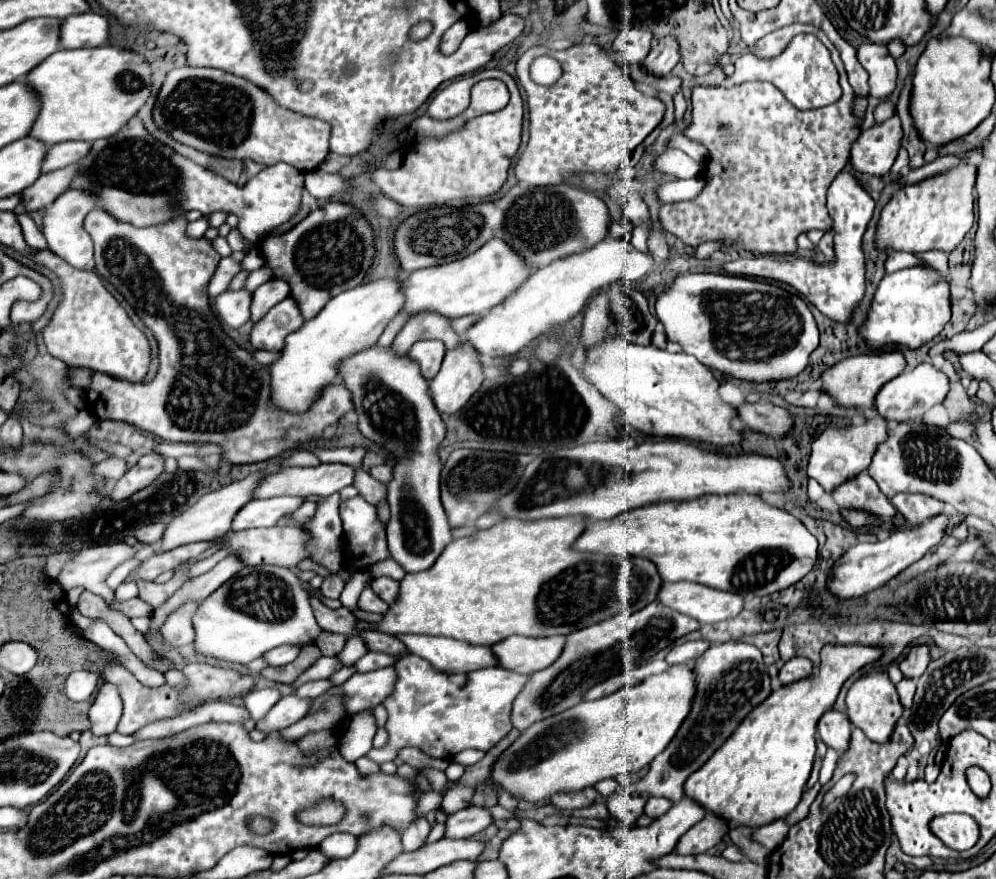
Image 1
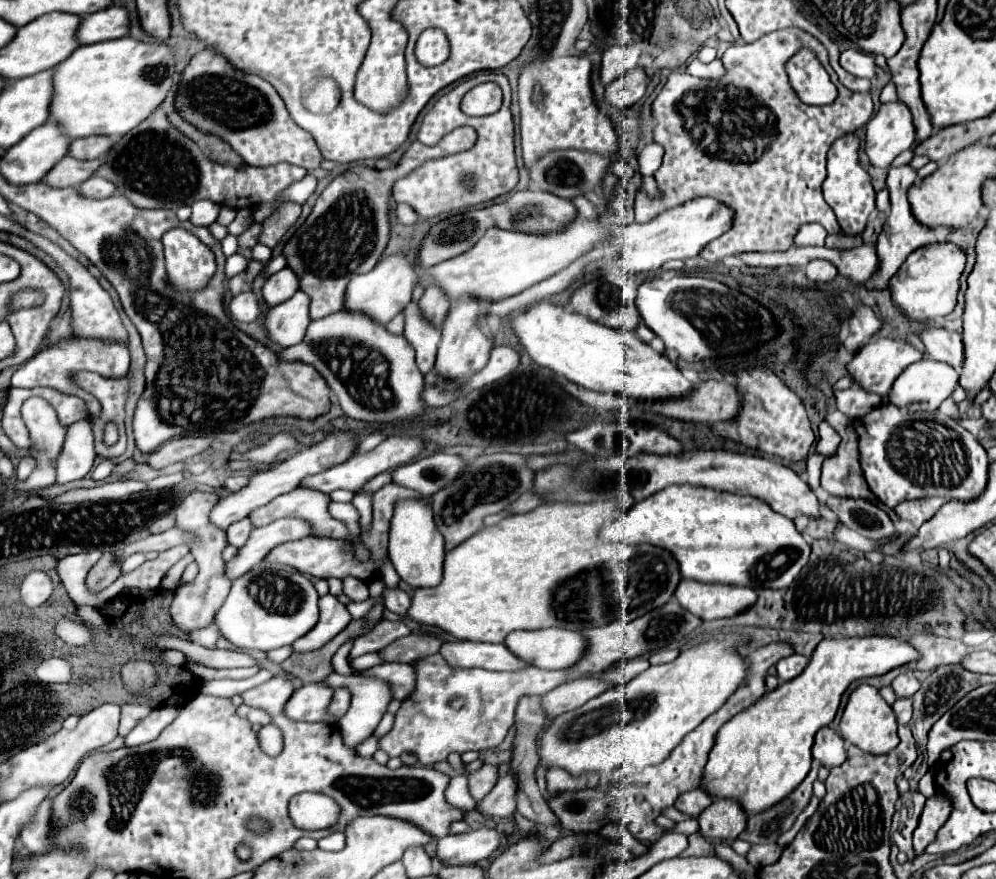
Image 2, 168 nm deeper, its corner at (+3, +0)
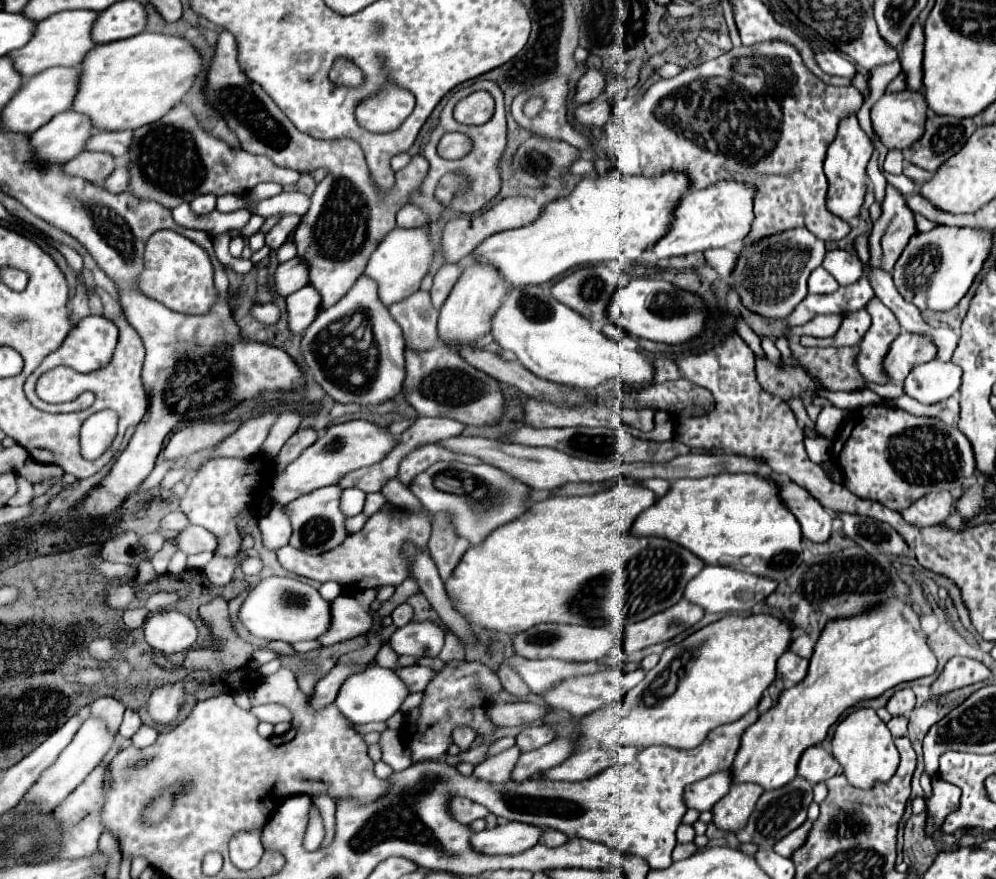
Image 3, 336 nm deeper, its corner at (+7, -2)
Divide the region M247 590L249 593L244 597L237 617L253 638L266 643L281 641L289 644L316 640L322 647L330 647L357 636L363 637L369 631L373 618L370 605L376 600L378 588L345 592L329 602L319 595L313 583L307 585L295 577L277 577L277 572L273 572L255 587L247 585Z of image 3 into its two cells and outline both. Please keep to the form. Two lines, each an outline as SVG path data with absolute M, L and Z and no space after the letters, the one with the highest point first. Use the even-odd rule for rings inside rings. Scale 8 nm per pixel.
M273 572L271 577L261 579L255 587L247 585L247 590L249 593L244 597L237 617L241 626L262 642L292 644L316 640L330 626L330 602L319 595L313 583L307 585L295 577L277 577L277 572Z
M366 589L356 593L343 593L330 602L330 626L316 642L322 647L330 647L364 636L372 626L370 605L376 600L376 589Z

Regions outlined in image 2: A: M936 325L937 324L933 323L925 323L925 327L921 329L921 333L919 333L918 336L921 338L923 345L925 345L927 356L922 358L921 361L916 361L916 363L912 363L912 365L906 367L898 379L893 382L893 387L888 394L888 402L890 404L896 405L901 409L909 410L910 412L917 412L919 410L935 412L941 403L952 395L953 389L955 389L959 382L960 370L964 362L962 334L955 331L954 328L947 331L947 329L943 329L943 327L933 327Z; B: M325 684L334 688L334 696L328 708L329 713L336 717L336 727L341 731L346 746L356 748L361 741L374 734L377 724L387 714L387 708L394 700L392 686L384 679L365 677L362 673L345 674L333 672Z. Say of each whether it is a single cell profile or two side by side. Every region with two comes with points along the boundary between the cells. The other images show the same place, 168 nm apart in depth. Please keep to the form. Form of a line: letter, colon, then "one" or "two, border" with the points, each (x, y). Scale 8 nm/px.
A: two, border (926, 357), (946, 362), (959, 372)
B: two, border (334, 688), (345, 688), (350, 697), (346, 712), (336, 720)

